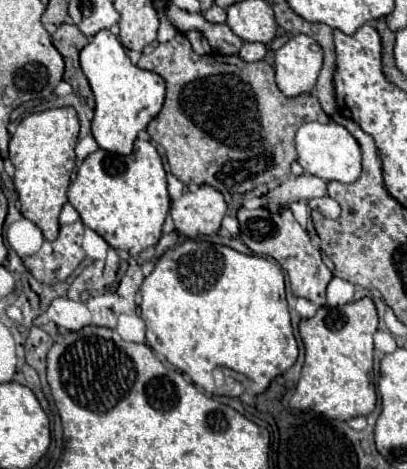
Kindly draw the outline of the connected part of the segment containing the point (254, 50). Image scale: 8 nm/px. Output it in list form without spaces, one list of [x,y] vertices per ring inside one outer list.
[[[244,42],[238,56],[244,62],[258,62],[266,56],[266,46],[264,44],[254,44],[254,42]]]

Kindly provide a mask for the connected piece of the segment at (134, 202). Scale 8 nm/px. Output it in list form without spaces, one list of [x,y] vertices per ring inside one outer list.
[[[136,140],[128,156],[96,150],[76,172],[68,188],[68,202],[78,210],[86,228],[102,236],[112,248],[124,250],[132,256],[154,246],[162,236],[162,224],[170,210],[170,196],[166,190],[164,162],[156,146],[148,140]]]

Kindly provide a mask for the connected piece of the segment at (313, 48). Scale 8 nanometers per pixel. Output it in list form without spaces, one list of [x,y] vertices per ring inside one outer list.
[[[290,36],[290,40],[276,52],[274,70],[276,86],[284,96],[300,96],[316,86],[324,62],[322,48],[310,36]]]

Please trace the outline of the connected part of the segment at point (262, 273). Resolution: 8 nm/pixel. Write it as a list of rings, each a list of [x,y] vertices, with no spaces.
[[[188,238],[158,258],[152,274],[144,278],[140,292],[140,316],[146,322],[146,342],[140,344],[150,346],[158,360],[172,368],[176,366],[186,380],[194,380],[194,384],[210,394],[224,396],[224,392],[228,392],[228,388],[212,388],[212,370],[216,366],[226,366],[240,372],[240,376],[248,376],[252,392],[247,393],[258,395],[266,391],[276,376],[292,368],[298,358],[298,344],[292,334],[286,306],[284,272],[274,260],[240,254],[230,246]]]

